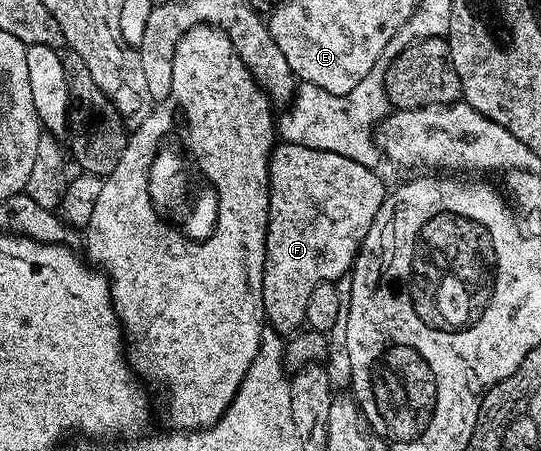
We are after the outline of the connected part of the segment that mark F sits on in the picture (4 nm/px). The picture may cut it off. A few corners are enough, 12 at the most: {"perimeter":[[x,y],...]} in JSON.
{"perimeter":[[276,143],[263,315],[304,327],[352,269],[389,188],[375,168]]}

